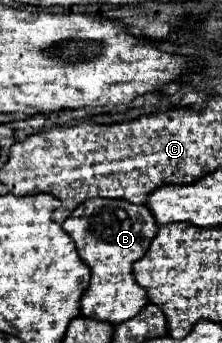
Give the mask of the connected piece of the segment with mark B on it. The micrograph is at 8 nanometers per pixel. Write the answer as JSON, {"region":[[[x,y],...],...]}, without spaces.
{"region":[[[88,198],[64,220],[62,228],[76,244],[78,256],[88,264],[92,278],[90,286],[80,298],[80,312],[86,318],[120,324],[134,318],[146,304],[146,290],[136,284],[132,276],[132,262],[142,258],[158,230],[154,216],[146,206],[132,204],[120,198]]]}

